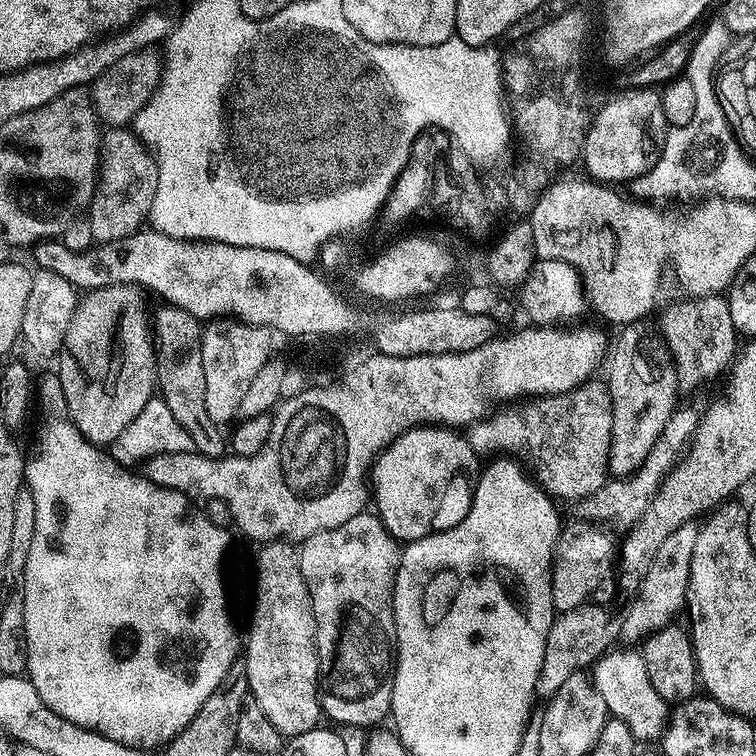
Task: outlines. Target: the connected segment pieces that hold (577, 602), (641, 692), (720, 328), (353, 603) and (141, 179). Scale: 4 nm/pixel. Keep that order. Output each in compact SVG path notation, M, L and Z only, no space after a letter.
M577 518L573 524L563 525L560 541L552 562L552 606L557 613L583 608L600 588L600 583L613 575L618 560L618 544L608 532L603 532L599 523Z
M613 647L596 661L590 672L592 685L602 696L602 702L606 702L609 717L624 722L637 742L659 741L664 735L665 725L668 724L670 705L662 698L662 694L658 694L658 690L654 690L639 651L635 647L620 647Z
M704 297L698 300L682 300L677 304L665 309L665 316L660 321L661 332L672 351L673 365L676 376L679 378L681 389L690 390L714 379L720 372L725 372L735 359L738 344L738 333L733 326L733 319L730 316L728 301L725 297Z
M371 511L359 512L350 522L342 522L342 526L334 526L334 530L322 530L310 538L306 538L300 545L300 565L302 566L302 578L306 578L306 586L310 590L312 609L314 610L314 622L316 623L316 653L320 659L320 707L323 715L340 724L349 724L352 728L371 729L380 719L387 717L392 711L392 691L394 690L394 678L396 677L396 623L394 622L394 610L392 609L392 595L394 594L394 582L396 571L400 565L401 545L384 529L379 517Z
M109 127L102 136L98 183L86 213L93 241L121 240L141 231L140 223L149 219L157 190L158 166L148 145L127 127Z

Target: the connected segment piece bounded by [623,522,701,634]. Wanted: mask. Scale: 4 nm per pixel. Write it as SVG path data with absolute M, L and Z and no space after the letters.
M696 522L684 524L674 533L667 535L662 546L654 558L656 564L651 563L652 572L647 571L648 588L639 588L644 591L644 600L640 604L627 605L623 613L627 631L647 634L665 628L667 624L677 619L676 615L683 613L688 599L688 579L690 578L690 558L694 554L694 542L698 542L701 525Z

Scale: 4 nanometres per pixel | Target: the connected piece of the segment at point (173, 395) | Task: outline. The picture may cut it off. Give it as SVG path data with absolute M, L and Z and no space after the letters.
M160 306L156 317L151 317L150 332L156 349L158 396L174 414L175 421L190 434L195 451L211 460L221 459L226 452L226 436L225 433L224 436L220 433L223 432L221 425L216 424L206 410L206 370L202 370L201 321L181 308Z

